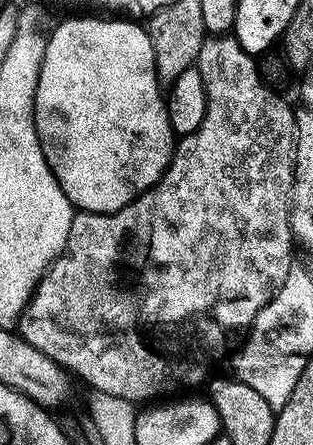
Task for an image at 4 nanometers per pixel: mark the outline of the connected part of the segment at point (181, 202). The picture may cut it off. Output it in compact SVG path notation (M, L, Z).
M211 36L208 37L207 42L201 48L201 56L199 57L199 64L197 69L201 72L201 80L205 80L205 92L207 93L207 110L205 122L201 124L201 128L197 133L184 135L175 147L174 158L171 161L170 168L166 170L165 176L161 181L152 188L149 193L142 194L137 201L133 204L129 204L125 209L116 214L84 214L82 212L76 213L73 220L73 228L69 232L69 242L65 244L65 252L58 260L52 264L50 270L47 271L47 275L44 276L38 284L38 287L34 294L31 296L30 302L27 303L26 310L21 315L21 321L18 323L18 333L29 344L33 344L33 348L37 348L37 352L45 352L45 356L49 356L49 360L53 360L58 366L63 367L64 370L70 372L76 379L84 378L87 382L92 382L96 393L107 394L115 396L118 399L123 399L126 402L134 402L136 404L142 404L154 401L155 397L163 394L171 394L167 396L175 396L183 390L191 386L199 386L208 381L209 375L212 373L211 362L221 357L229 344L236 338L247 331L250 331L257 320L257 316L268 306L269 303L275 299L277 292L281 292L281 288L285 288L285 283L289 280L289 273L292 271L295 265L295 259L293 259L293 248L295 249L294 234L291 230L291 194L295 190L295 151L297 149L297 114L291 106L282 98L279 94L274 94L269 87L263 83L263 74L259 71L256 55L245 52L245 48L241 48L241 44L234 36Z

